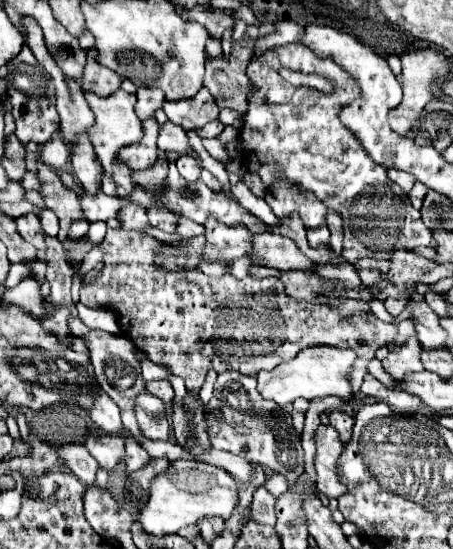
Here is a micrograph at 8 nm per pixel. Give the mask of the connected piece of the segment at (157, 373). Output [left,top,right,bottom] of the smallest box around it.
[140,355,172,381]

